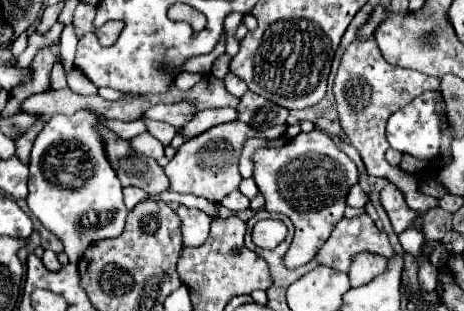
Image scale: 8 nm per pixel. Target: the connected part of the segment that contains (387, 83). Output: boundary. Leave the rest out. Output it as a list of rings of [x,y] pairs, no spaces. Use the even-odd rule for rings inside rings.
[[[372,35],[366,39],[356,39],[348,45],[334,79],[334,97],[336,97],[342,129],[348,135],[350,143],[358,149],[368,175],[384,177],[390,183],[394,183],[404,193],[408,207],[416,211],[428,211],[428,207],[436,207],[438,199],[422,193],[418,189],[418,179],[414,179],[414,175],[404,173],[400,167],[392,167],[384,159],[384,153],[390,147],[386,141],[386,121],[400,107],[408,105],[416,95],[422,95],[424,91],[434,91],[438,87],[440,87],[440,79],[436,77],[428,77],[420,71],[404,69],[398,65],[390,65],[382,57]]]

